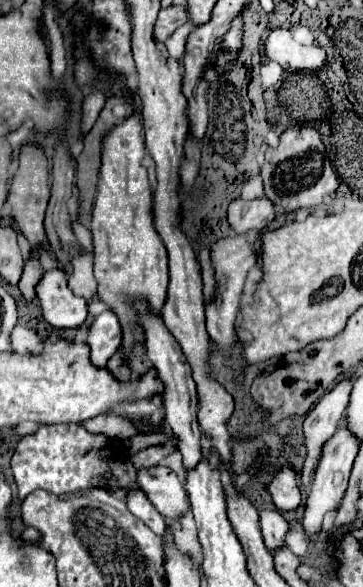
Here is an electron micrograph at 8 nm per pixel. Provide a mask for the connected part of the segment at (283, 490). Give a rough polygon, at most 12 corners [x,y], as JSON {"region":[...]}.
{"region":[[289,464],[273,474],[267,492],[279,510],[301,504]]}

